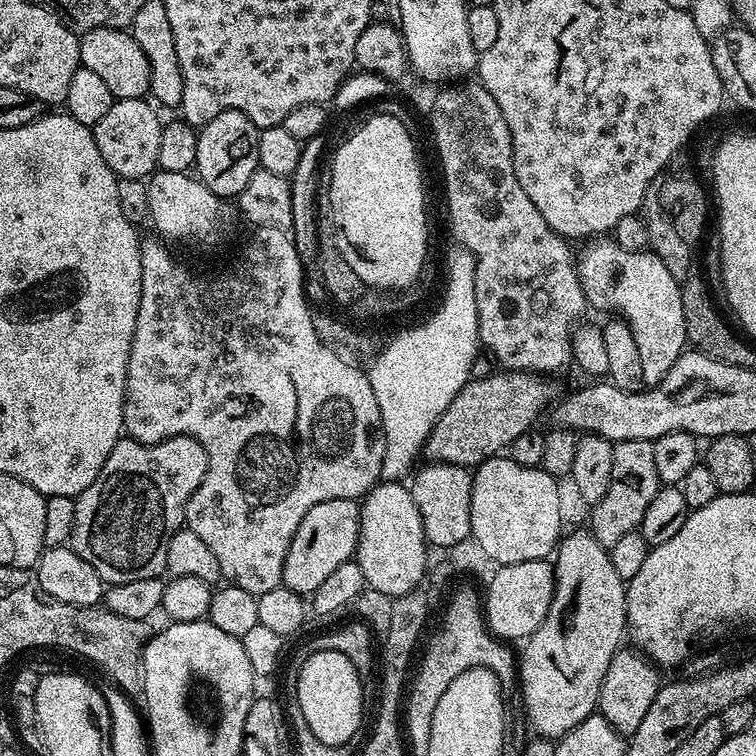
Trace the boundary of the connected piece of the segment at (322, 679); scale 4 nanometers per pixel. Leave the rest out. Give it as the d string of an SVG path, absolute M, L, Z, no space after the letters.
M323 650L313 653L296 676L294 700L304 704L306 727L316 728L320 744L332 750L346 743L360 728L360 715L364 712L364 692L360 689L362 673L342 654Z

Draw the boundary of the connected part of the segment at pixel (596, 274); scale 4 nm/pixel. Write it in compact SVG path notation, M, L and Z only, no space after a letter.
M596 238L584 253L579 253L578 267L580 279L584 281L584 291L589 305L601 308L604 312L612 312L617 317L623 318L631 327L634 340L638 342L638 350L642 354L642 378L645 385L651 386L662 382L670 371L670 366L678 362L678 358L686 350L688 344L688 331L686 318L682 310L682 294L680 293L681 281L666 270L666 266L653 256L651 251L643 250L631 252L624 249L612 238Z

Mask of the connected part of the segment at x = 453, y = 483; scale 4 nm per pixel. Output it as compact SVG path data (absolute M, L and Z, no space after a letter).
M425 463L420 473L411 477L410 491L422 518L424 539L434 547L457 545L472 535L472 478L473 473L462 465Z

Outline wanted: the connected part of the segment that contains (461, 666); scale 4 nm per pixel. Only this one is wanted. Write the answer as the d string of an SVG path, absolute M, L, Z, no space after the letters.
M460 588L453 594L452 601L449 602L448 609L444 612L444 621L441 622L436 637L429 642L428 653L423 654L418 668L428 668L428 664L436 664L436 696L438 699L442 698L442 694L446 694L446 686L450 686L454 678L458 678L460 674L466 674L466 670L471 668L489 668L500 680L501 685L515 685L518 680L518 664L515 659L512 661L512 652L508 648L511 647L488 631L481 593L476 593L472 588Z

